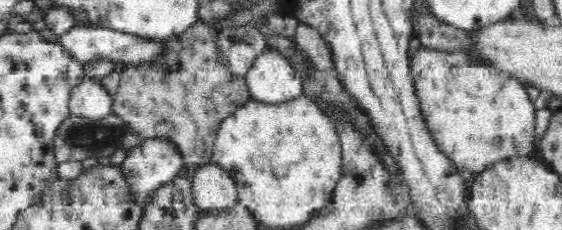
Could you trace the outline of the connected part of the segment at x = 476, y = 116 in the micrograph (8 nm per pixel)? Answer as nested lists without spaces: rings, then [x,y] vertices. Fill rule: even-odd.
[[[423,47],[412,57],[410,72],[422,115],[426,119],[426,128],[437,142],[438,149],[456,164],[458,171],[468,170],[475,174],[488,169],[497,161],[528,157],[534,151],[534,141],[537,139],[536,109],[517,78],[486,66],[485,62],[482,63],[478,57],[472,58],[468,52],[443,52]]]

